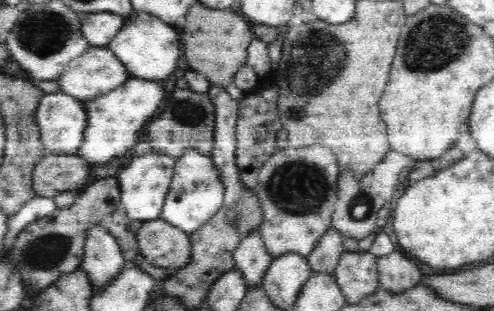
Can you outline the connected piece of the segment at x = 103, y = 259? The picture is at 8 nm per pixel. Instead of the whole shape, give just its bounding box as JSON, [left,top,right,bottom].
[81,225,127,290]

